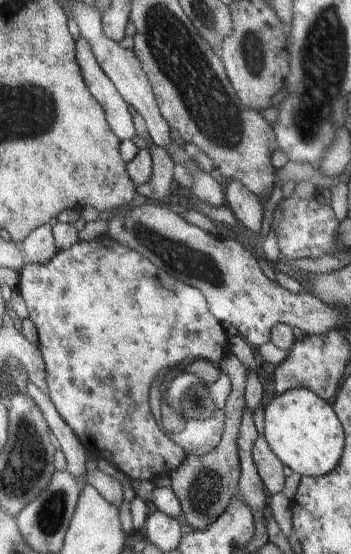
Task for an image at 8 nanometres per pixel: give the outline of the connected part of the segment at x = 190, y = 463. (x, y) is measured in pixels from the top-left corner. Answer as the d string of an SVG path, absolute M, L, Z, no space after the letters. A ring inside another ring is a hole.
M228 352L220 362L219 368L226 372L233 381L225 407L225 428L222 441L216 449L203 456L187 454L184 463L170 475L171 488L176 492L183 507L183 514L194 528L205 530L211 527L238 495L240 483L240 457L238 457L238 435L243 425L243 415L247 411L247 385L249 372L242 361L232 352Z

